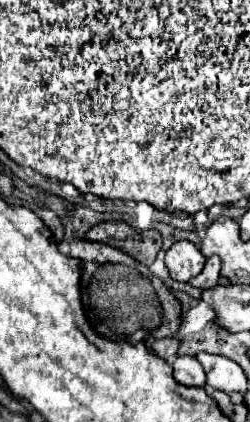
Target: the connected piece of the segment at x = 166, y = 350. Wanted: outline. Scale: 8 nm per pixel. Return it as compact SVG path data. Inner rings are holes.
M161 338L151 344L151 350L155 350L161 358L165 358L169 364L173 364L177 350L179 350L179 344L181 344L179 338Z

